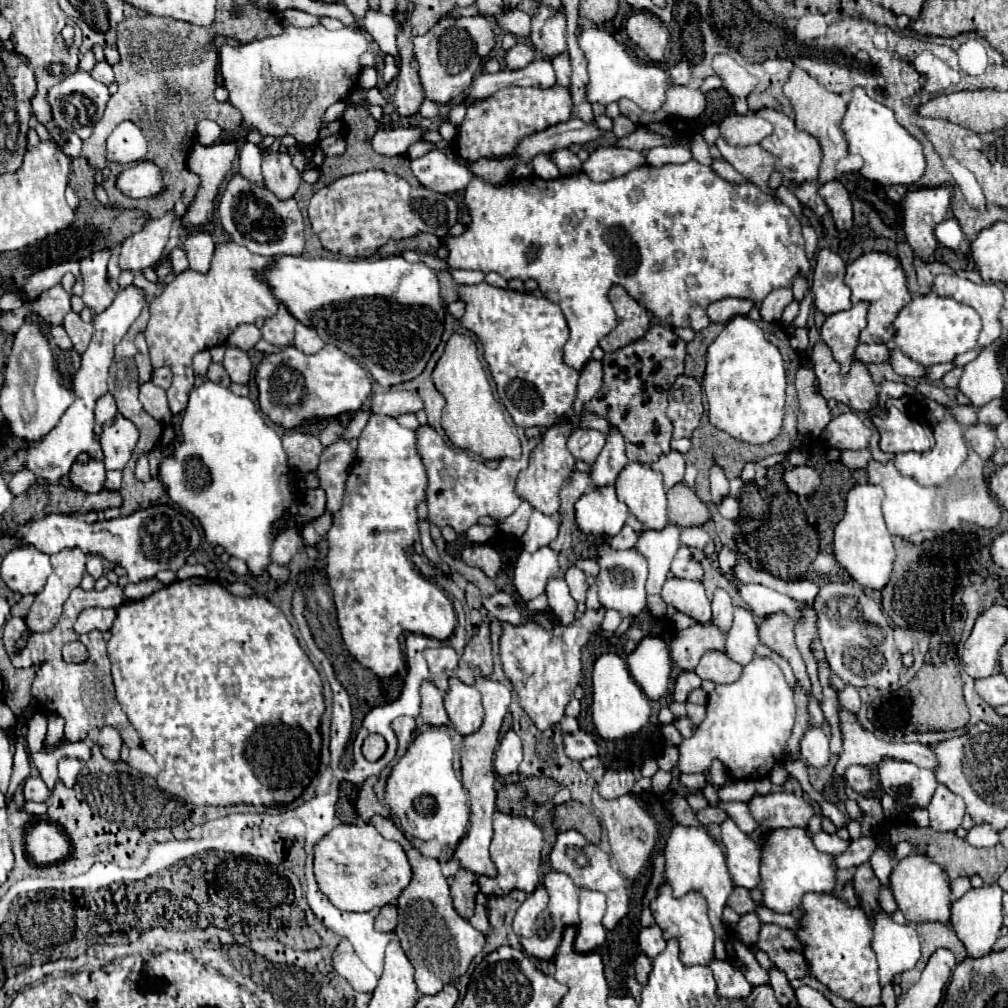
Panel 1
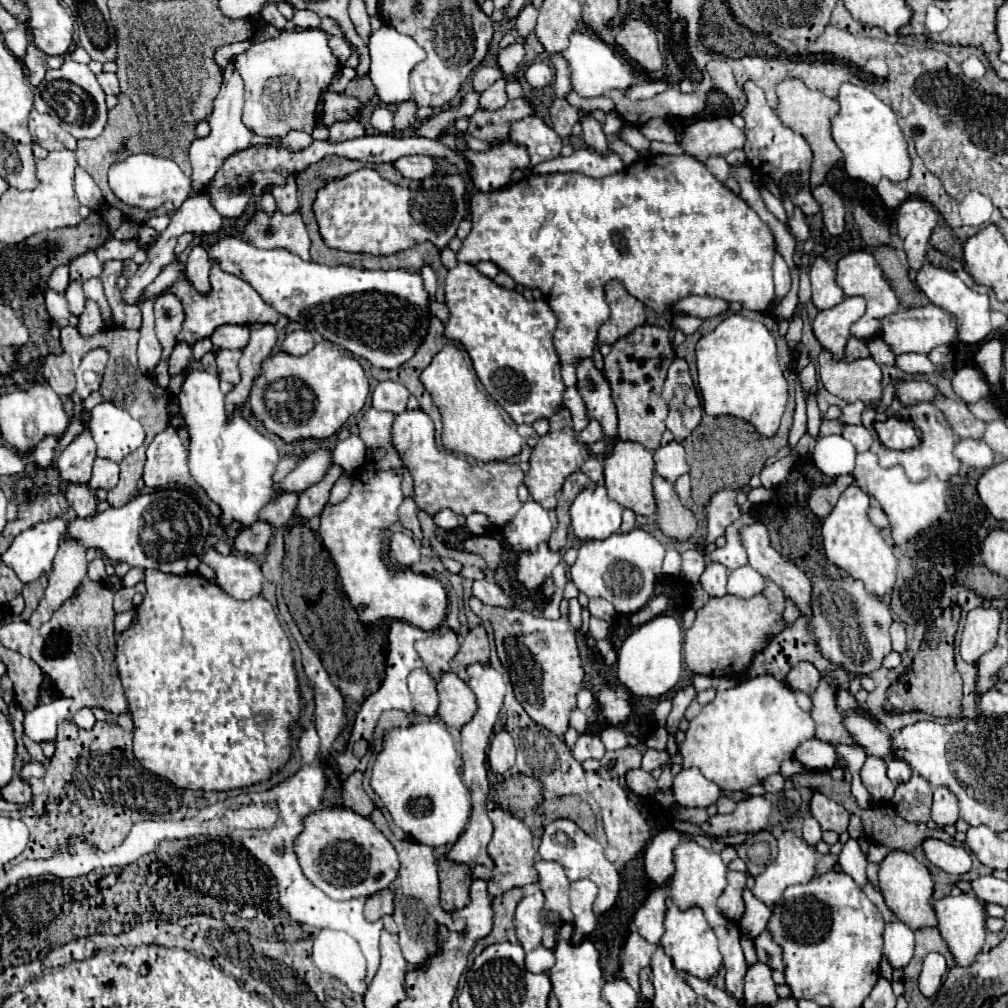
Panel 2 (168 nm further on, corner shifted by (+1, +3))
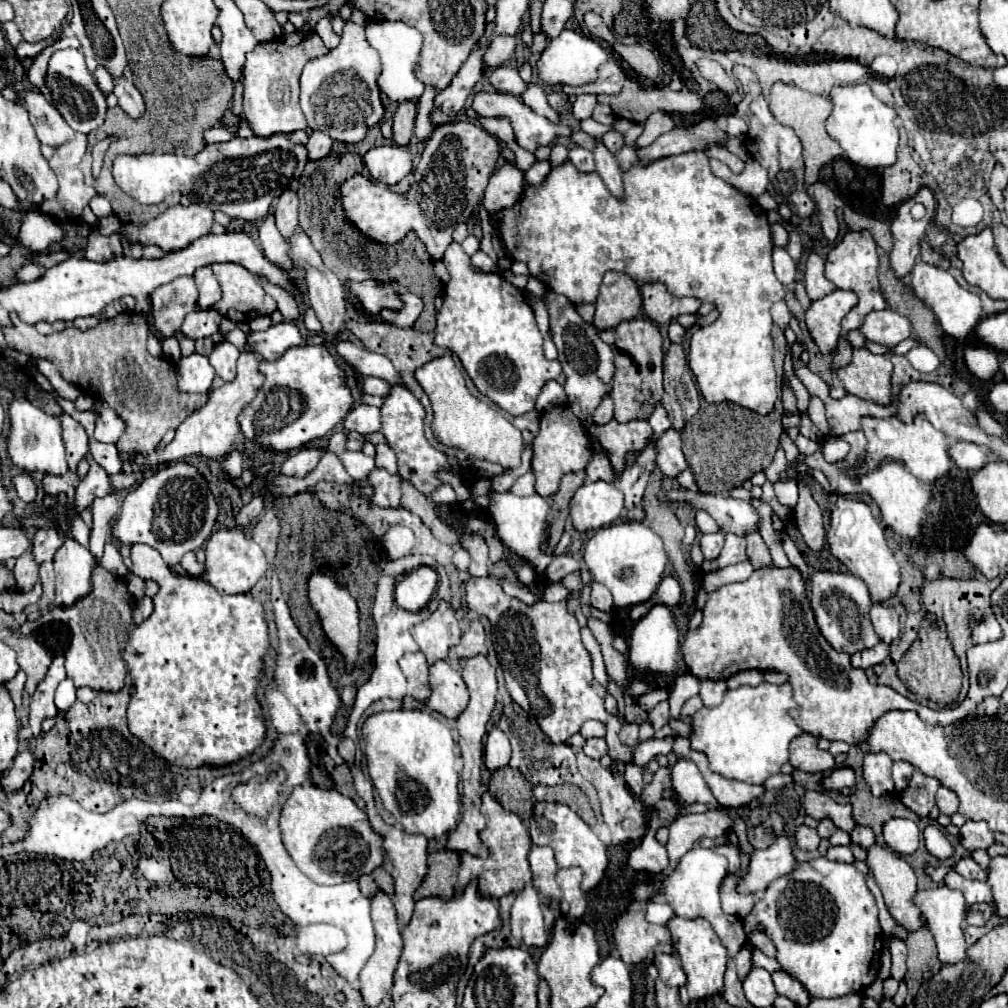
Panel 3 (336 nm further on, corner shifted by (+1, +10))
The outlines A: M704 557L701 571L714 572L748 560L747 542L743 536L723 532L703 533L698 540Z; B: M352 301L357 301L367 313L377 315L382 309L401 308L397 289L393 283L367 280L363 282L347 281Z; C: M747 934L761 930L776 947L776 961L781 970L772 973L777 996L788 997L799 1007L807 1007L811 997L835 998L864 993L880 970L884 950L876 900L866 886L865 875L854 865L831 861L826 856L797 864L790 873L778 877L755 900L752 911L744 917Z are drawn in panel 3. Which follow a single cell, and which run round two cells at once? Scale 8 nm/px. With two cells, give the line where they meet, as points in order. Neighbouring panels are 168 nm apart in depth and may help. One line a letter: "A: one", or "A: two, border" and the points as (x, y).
A: two, border (725, 534), (720, 552), (713, 558), (704, 558)
B: one
C: two, border (781, 970), (783, 969), (791, 974), (811, 996)

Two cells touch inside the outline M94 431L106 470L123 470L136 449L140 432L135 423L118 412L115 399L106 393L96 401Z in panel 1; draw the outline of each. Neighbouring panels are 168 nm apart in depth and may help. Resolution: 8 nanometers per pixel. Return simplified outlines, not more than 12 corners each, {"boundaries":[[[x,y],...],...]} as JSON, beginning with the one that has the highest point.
{"boundaries":[[[113,396],[97,399],[94,431],[97,437],[118,413]],[[115,414],[97,436],[106,470],[123,470],[136,449],[135,423]]]}

